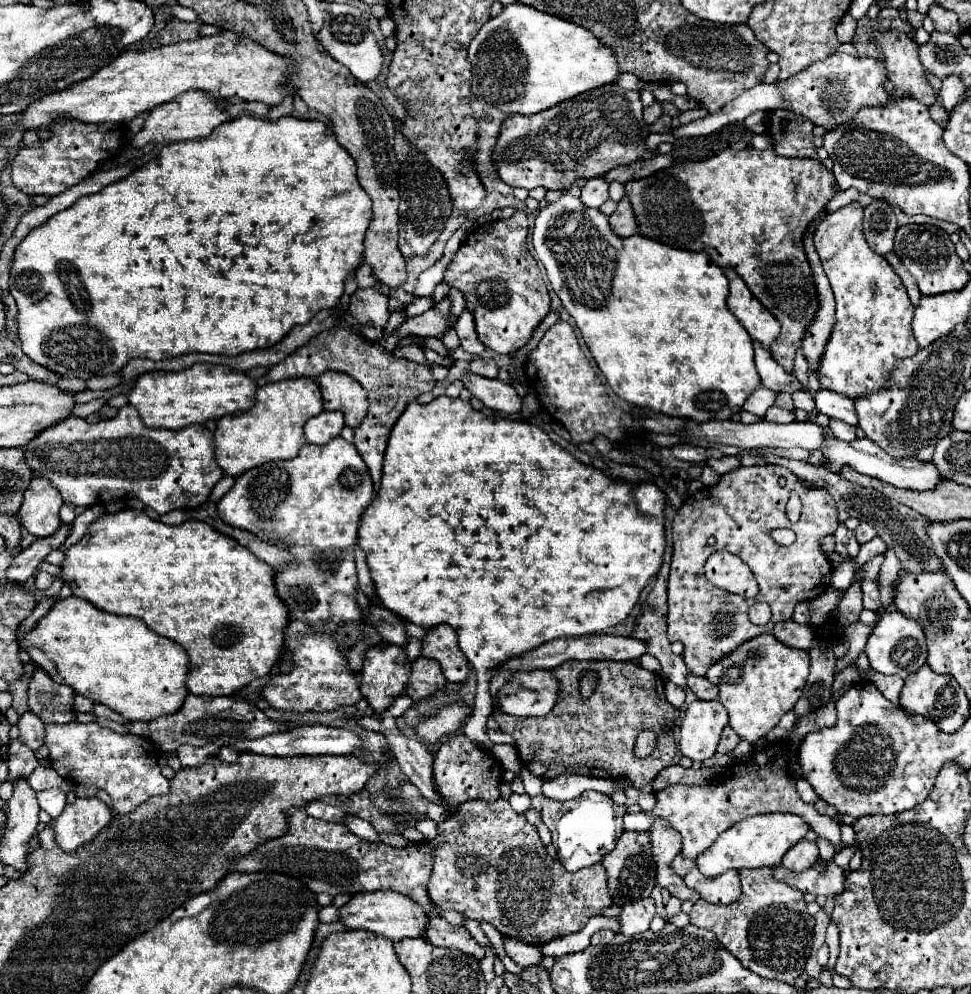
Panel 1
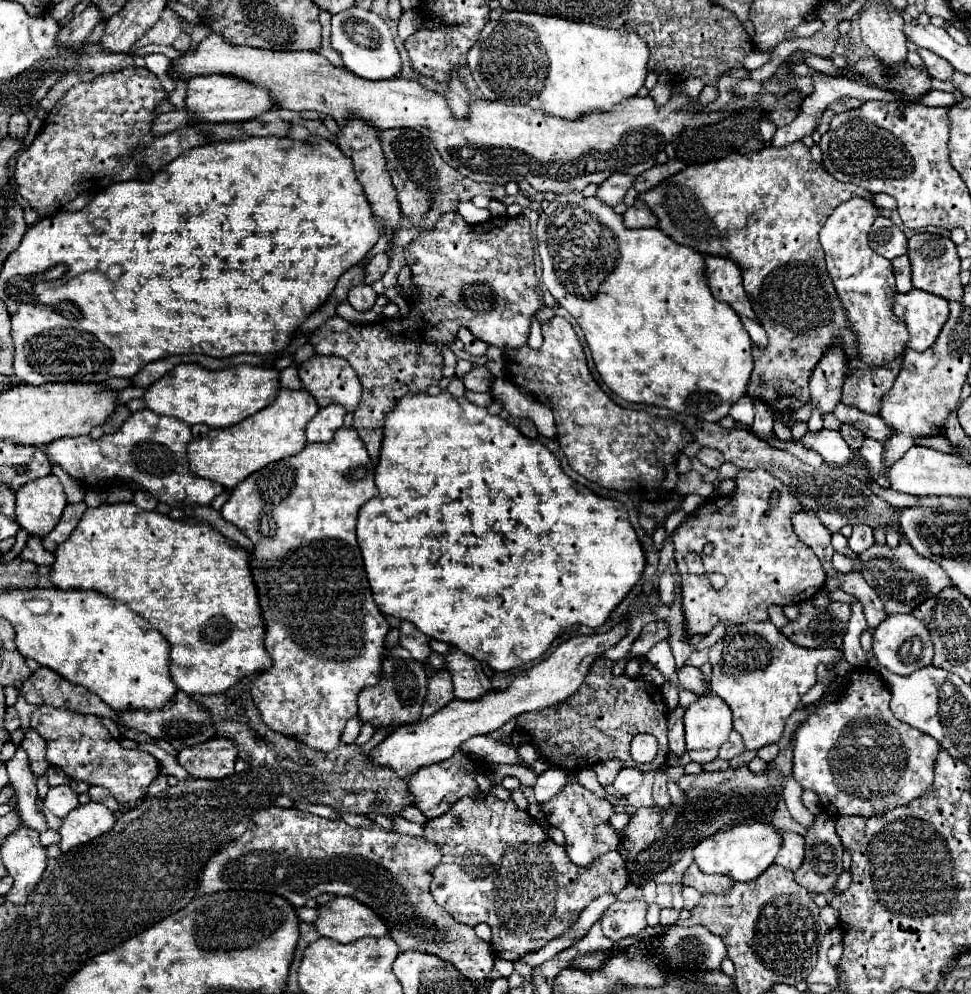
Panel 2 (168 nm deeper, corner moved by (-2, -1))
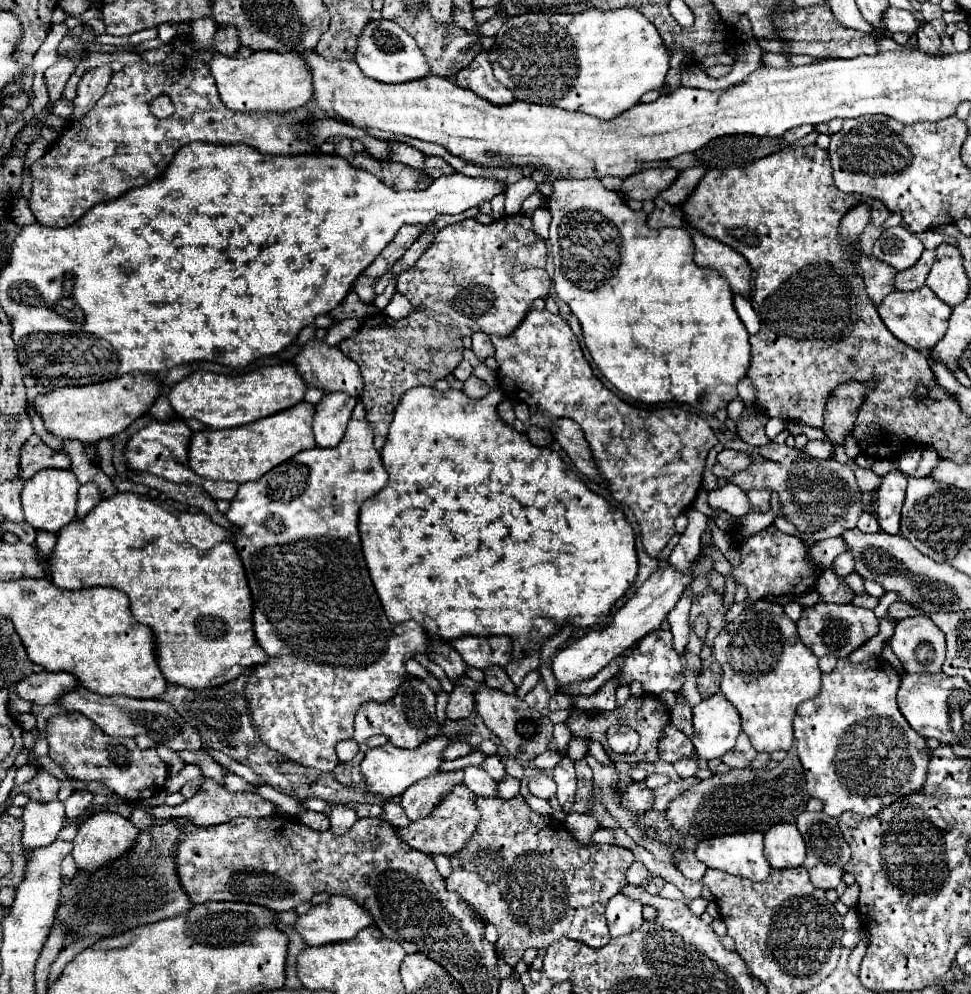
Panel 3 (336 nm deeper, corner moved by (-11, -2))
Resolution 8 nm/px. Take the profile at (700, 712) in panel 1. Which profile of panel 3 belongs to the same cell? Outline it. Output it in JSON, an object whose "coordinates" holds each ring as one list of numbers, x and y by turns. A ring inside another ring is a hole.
{"coordinates":[[722,693,700,701,692,709,692,721,694,749,706,761,728,753,740,733,740,715]]}

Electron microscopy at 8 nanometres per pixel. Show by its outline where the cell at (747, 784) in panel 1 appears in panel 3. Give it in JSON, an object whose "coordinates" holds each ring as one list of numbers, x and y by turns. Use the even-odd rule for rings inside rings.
{"coordinates":[[570,813,564,819,564,825,574,835,574,839,584,845,592,845,592,835,600,829,600,823,596,823,592,815,576,815,576,813]]}

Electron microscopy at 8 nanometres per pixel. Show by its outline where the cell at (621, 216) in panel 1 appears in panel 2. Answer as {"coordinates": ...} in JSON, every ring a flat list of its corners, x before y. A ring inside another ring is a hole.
{"coordinates":[[637,200,635,206,627,208,627,212,623,214,623,218,625,218,625,226,627,228,649,228,649,226,657,226,655,214,647,208,647,204,643,204,643,200]]}

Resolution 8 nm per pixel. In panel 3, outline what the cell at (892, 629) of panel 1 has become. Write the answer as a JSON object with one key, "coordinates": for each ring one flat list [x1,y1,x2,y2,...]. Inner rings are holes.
{"coordinates":[[926,615,906,617,896,623,890,647,906,673,940,673,944,663,944,633]]}

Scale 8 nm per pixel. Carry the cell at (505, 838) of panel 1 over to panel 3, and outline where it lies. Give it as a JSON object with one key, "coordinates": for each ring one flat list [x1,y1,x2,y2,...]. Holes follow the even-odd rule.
{"coordinates":[[522,795,514,799,478,799,476,805,482,815,478,829,464,849,450,857,452,875,446,877,444,883,446,889,458,893,484,923,492,923,498,929,498,957,510,967,516,967,530,947,542,955,548,945,560,937,570,937,590,947,604,947,610,941,604,905,626,885,626,871,634,863,632,851,618,845,580,845,562,821,528,809]]}

